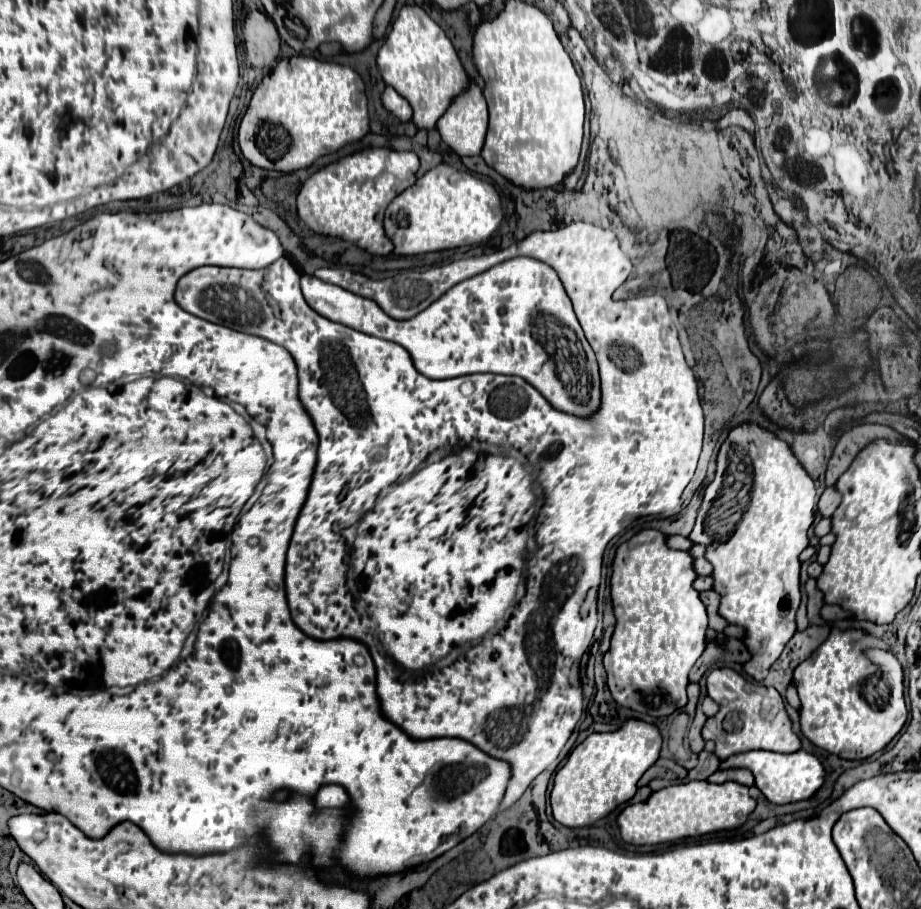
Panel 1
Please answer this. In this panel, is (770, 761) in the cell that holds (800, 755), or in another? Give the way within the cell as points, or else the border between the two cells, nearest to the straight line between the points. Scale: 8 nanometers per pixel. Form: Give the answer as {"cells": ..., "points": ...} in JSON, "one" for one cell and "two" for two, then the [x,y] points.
{"cells":"one","points":[[790,760]]}

